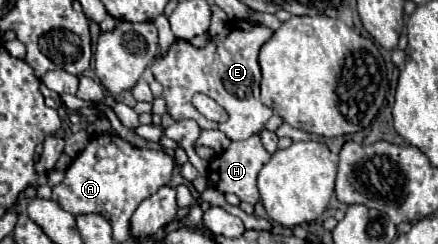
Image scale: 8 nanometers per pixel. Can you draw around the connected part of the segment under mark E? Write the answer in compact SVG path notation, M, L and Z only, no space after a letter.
M233 20L227 24L223 34L217 34L209 40L205 48L195 48L185 40L175 40L169 46L165 58L155 58L151 62L151 72L155 80L163 84L163 98L167 102L169 114L175 120L191 118L201 128L215 128L215 122L207 120L193 106L193 94L201 92L213 98L219 106L223 106L229 114L229 120L219 124L217 128L225 132L231 140L245 140L253 134L259 134L265 122L271 118L273 110L267 108L259 98L261 84L261 68L259 68L259 50L273 36L273 30L261 24L253 24L247 20Z

